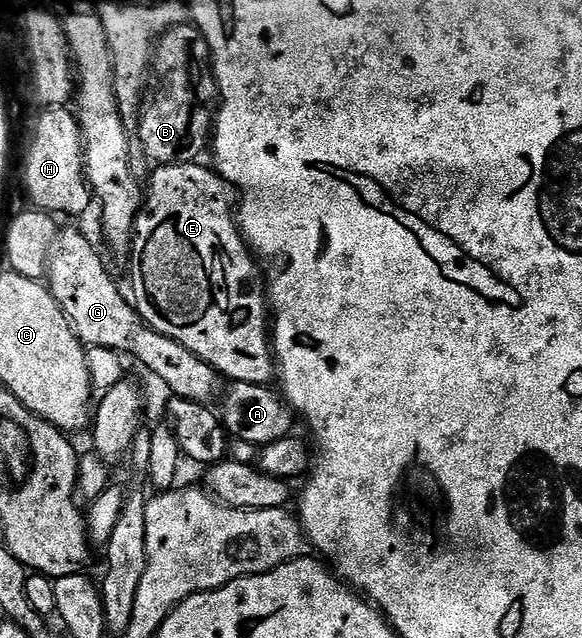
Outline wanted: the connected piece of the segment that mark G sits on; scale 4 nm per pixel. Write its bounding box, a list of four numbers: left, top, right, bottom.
[47,231,223,405]

